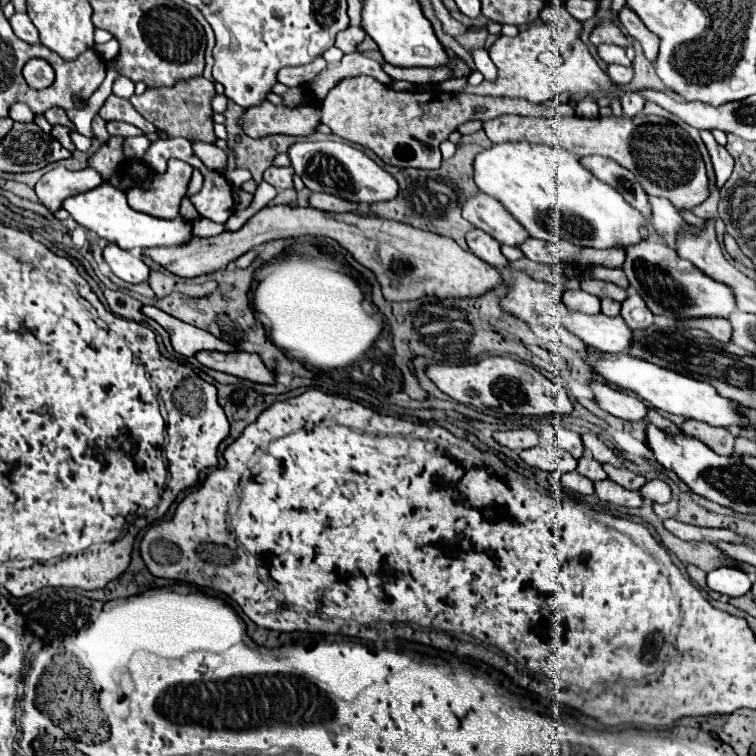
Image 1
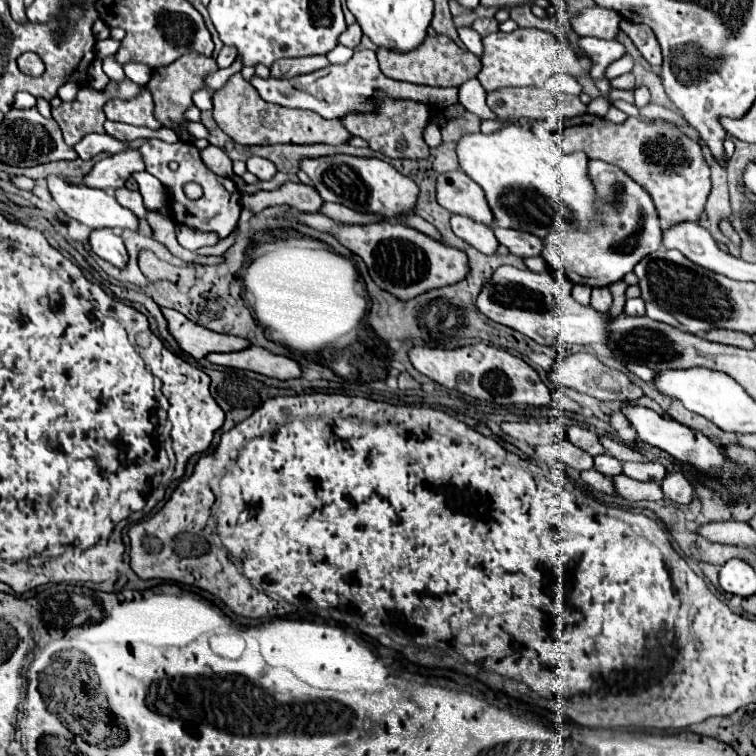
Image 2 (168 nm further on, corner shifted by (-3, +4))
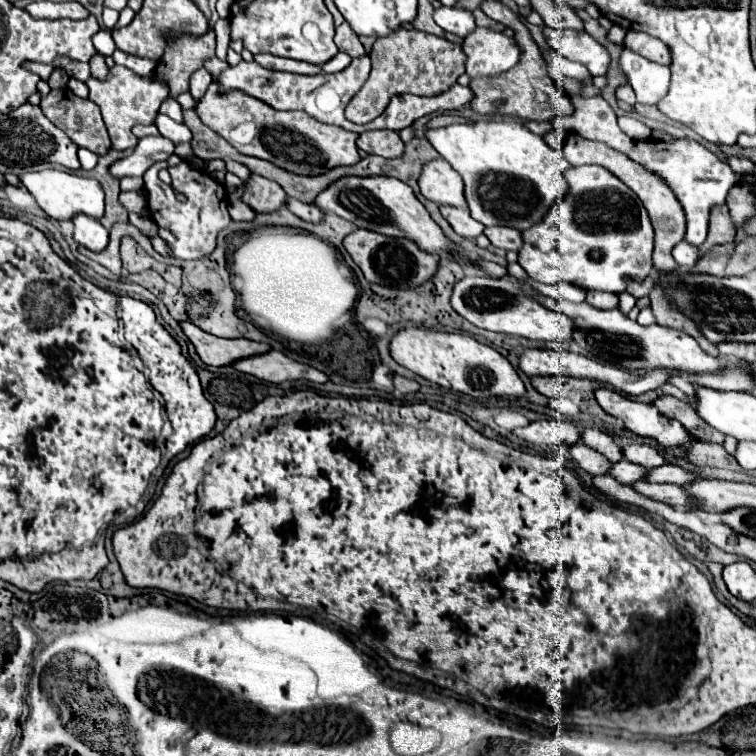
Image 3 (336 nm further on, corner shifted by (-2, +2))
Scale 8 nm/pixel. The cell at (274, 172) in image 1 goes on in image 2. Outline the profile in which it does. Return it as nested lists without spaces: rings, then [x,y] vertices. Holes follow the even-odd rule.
[[[253,156],[247,160],[247,170],[251,174],[255,174],[259,180],[271,180],[277,174],[275,164],[271,164],[271,160],[263,160],[259,156]]]

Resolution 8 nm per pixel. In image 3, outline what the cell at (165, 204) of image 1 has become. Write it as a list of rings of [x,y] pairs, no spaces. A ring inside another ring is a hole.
[[[120,192],[120,202],[128,212],[140,214],[144,210],[144,198],[138,192]]]

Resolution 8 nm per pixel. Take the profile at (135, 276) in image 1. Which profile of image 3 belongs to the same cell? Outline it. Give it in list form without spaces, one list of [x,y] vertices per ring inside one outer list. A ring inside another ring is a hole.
[[[76,214],[70,222],[74,224],[74,240],[78,244],[94,252],[100,252],[106,248],[108,230],[96,218],[90,218],[86,214]]]

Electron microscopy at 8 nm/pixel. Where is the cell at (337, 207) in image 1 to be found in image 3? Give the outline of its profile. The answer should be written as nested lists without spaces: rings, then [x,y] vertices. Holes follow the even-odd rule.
[[[250,174],[250,178],[244,182],[242,202],[256,212],[274,212],[284,206],[286,198],[286,192],[276,182],[268,182],[262,176]]]

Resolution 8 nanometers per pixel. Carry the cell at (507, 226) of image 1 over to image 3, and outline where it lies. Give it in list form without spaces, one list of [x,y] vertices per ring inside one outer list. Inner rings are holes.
[[[442,158],[422,164],[422,174],[418,176],[418,186],[420,186],[422,196],[436,204],[466,208],[462,178]]]

